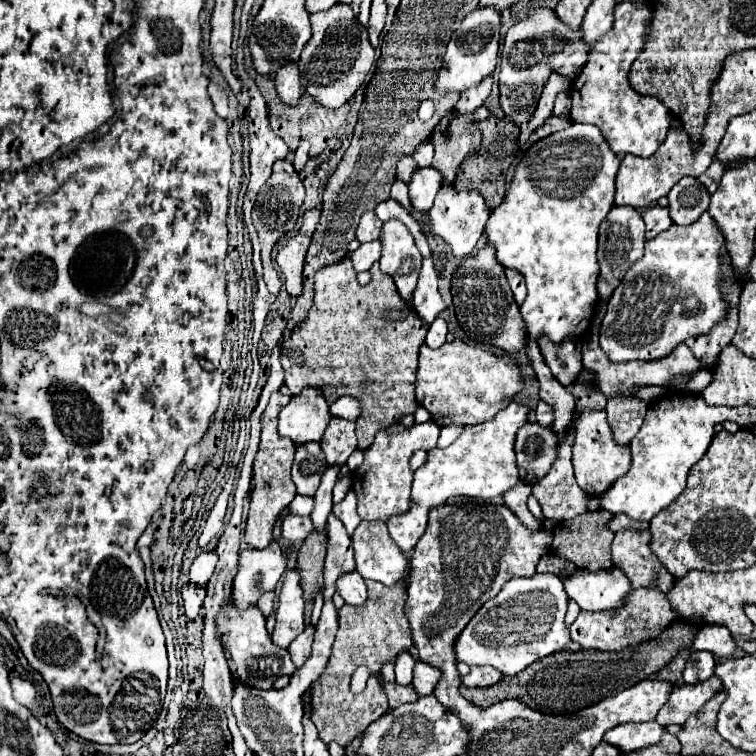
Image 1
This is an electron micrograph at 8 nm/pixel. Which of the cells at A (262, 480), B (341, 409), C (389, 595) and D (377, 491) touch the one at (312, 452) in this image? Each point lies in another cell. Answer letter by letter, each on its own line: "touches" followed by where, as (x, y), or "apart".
A: touches (291, 471)
B: apart
C: apart
D: apart

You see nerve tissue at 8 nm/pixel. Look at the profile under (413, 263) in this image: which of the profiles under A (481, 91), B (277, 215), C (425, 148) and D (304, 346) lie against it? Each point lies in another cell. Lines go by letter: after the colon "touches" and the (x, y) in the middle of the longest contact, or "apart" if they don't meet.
A: apart
B: apart
C: apart
D: touches (394, 282)

